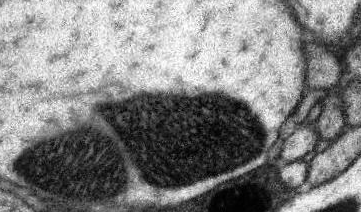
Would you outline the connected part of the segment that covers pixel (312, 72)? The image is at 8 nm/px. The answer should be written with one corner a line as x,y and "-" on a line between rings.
316,41
304,43
305,78
304,89
327,90
338,83
340,63
324,45

